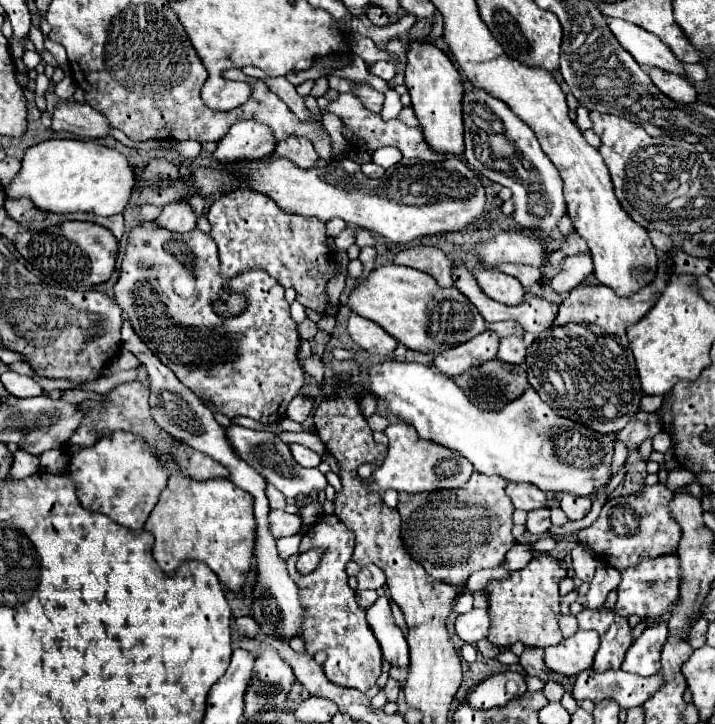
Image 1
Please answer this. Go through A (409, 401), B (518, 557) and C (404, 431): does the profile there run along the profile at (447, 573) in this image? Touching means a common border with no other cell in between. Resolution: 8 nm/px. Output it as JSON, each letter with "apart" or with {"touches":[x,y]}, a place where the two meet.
{"A":{"touches":[492,475]},"B":{"touches":[507,552]},"C":{"touches":[438,489]}}

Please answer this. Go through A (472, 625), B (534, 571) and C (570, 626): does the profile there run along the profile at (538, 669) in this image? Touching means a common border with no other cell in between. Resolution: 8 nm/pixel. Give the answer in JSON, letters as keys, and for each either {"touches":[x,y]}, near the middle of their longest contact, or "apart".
{"A":"apart","B":{"touches":[534,647]},"C":"apart"}

